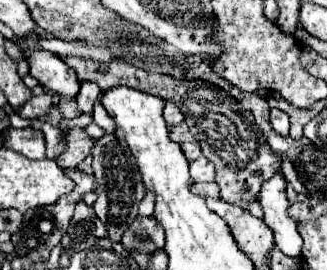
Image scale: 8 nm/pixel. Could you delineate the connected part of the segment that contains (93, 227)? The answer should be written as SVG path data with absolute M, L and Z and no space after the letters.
M79 201L75 215L73 215L73 223L69 225L67 235L71 237L73 243L83 243L89 237L103 239L103 237L107 237L107 231L105 231L105 225L95 217L93 209L87 207L83 201Z

